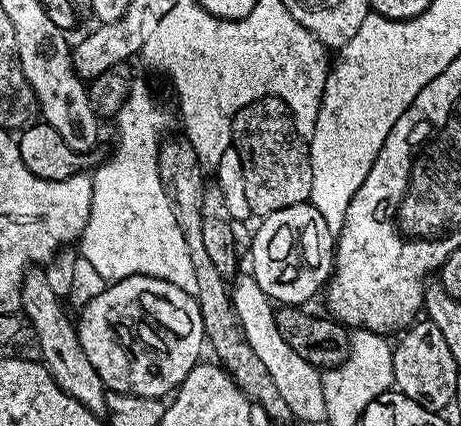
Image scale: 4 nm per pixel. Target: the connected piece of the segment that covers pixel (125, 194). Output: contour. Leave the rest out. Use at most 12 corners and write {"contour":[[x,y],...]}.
{"contour":[[132,83],[77,241],[105,281],[197,278],[159,183],[167,120]]}

